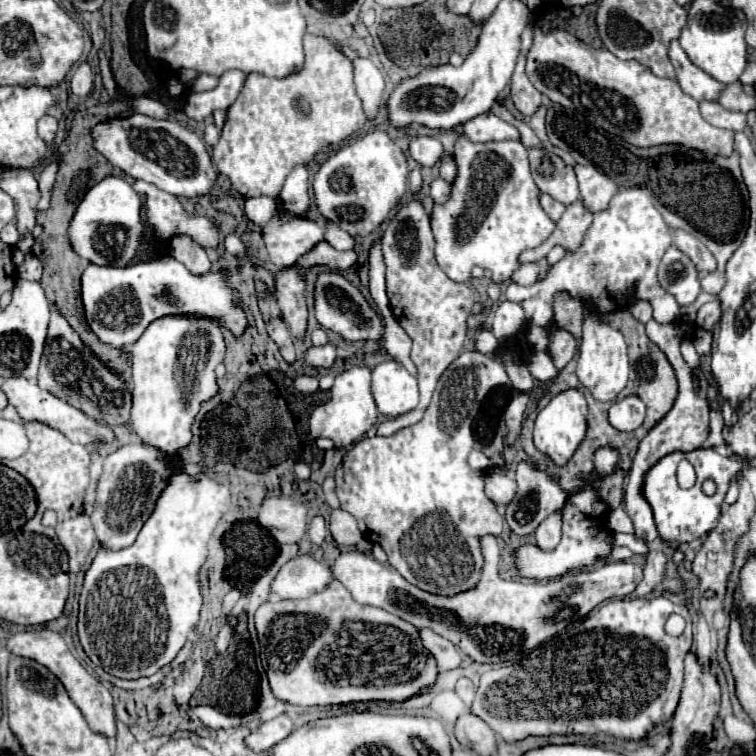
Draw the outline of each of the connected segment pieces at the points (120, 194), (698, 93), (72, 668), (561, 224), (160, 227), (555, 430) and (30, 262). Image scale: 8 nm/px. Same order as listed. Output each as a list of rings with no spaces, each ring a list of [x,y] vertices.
[[[105,178],[95,184],[81,200],[71,226],[69,238],[73,250],[93,264],[101,266],[127,266],[135,256],[143,238],[141,198],[123,178]]]
[[[677,40],[671,42],[669,58],[671,58],[671,62],[673,62],[675,70],[677,70],[677,82],[679,82],[681,90],[685,90],[685,94],[695,98],[697,102],[703,102],[703,100],[717,102],[719,100],[721,90],[725,88],[725,84],[717,82],[715,78],[705,74],[701,68],[697,68],[687,58],[687,54],[683,52],[683,48],[679,46]]]
[[[51,630],[17,632],[17,634],[7,638],[5,646],[15,656],[25,656],[25,658],[37,660],[39,664],[47,666],[63,682],[67,694],[71,696],[75,706],[83,712],[83,716],[85,716],[87,724],[91,726],[91,730],[95,734],[101,734],[101,736],[109,738],[109,740],[117,738],[117,726],[115,726],[115,714],[113,714],[113,698],[111,698],[109,690],[79,664],[79,660],[71,654],[71,650],[67,648],[65,640],[57,632],[51,632]]]
[[[579,200],[569,204],[565,214],[557,222],[555,232],[541,246],[523,252],[519,260],[521,262],[537,262],[541,258],[545,258],[547,252],[557,244],[561,244],[567,252],[577,250],[577,246],[581,246],[581,238],[585,236],[585,230],[589,230],[589,226],[591,226],[591,220],[593,220],[593,214]]]
[[[143,180],[135,182],[135,190],[145,192],[147,220],[161,240],[167,240],[173,234],[187,234],[205,248],[215,248],[219,244],[217,226],[205,216],[187,214],[173,194],[162,190],[153,192],[153,186]]]
[[[565,390],[559,396],[555,396],[539,414],[535,420],[535,430],[533,430],[533,440],[535,446],[547,454],[555,464],[563,466],[571,454],[577,450],[581,444],[583,436],[587,430],[587,402],[585,396],[579,390]]]
[[[27,254],[25,262],[17,268],[17,274],[21,278],[29,278],[29,280],[37,280],[39,282],[41,274],[43,274],[43,266],[41,266],[41,262],[33,254]]]

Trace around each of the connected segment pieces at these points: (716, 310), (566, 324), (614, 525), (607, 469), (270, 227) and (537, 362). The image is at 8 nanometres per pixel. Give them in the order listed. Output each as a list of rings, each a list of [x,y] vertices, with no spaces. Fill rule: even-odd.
[[[715,298],[715,300],[711,300],[699,308],[697,324],[711,330],[719,322],[719,316],[721,316],[721,302],[719,302],[719,298]]]
[[[557,294],[553,298],[555,322],[561,328],[571,330],[573,334],[581,332],[581,314],[585,314],[585,302],[577,302],[577,298],[569,298],[569,294]]]
[[[617,508],[617,510],[611,510],[611,512],[609,512],[607,526],[609,526],[613,532],[627,532],[627,534],[633,534],[633,532],[635,532],[633,522],[631,522],[631,518],[627,516],[627,512],[625,512],[623,508]]]
[[[601,446],[595,450],[593,454],[593,466],[597,472],[597,478],[605,478],[609,474],[613,474],[619,466],[619,450],[611,448],[611,446]]]
[[[279,210],[263,228],[263,240],[271,262],[277,268],[293,266],[295,260],[323,240],[323,230],[305,218]]]
[[[533,350],[531,358],[525,364],[539,382],[551,382],[561,374],[561,370],[553,365],[551,358],[544,351]]]

